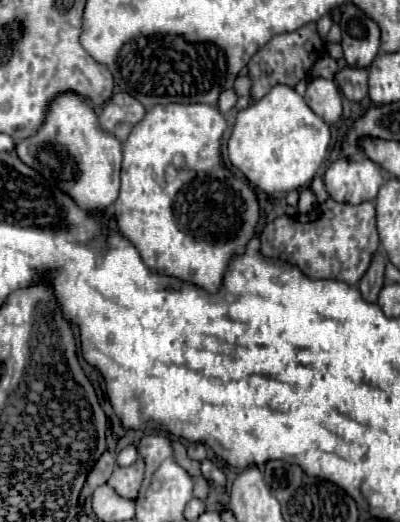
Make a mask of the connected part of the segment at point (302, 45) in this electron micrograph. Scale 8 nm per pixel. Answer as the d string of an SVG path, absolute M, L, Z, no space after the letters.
M313 22L301 26L295 32L273 36L273 40L269 40L269 44L265 44L247 64L249 78L253 82L253 86L251 86L251 104L261 100L261 96L265 96L275 84L287 84L287 86L295 88L295 84L309 74L311 66L321 56L321 52L323 52L323 42L321 42Z

